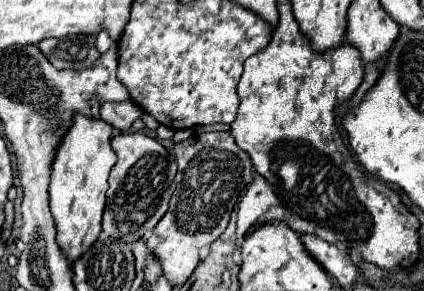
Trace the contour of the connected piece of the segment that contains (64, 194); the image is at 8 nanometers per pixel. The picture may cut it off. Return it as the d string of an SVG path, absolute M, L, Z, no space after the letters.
M75 115L75 123L65 135L63 143L55 153L55 161L51 167L51 185L49 185L49 199L51 199L51 213L57 225L57 243L61 251L67 255L67 261L73 263L87 251L101 233L101 213L105 207L105 193L107 193L107 177L111 167L115 165L117 155L113 153L111 141L113 127L103 119L87 119Z

